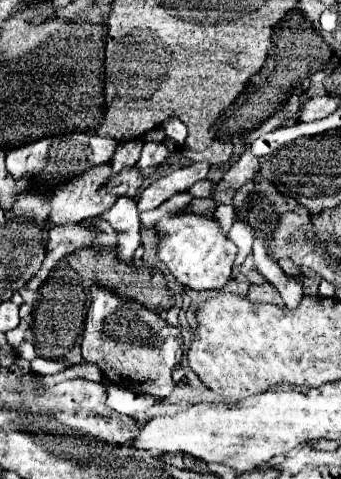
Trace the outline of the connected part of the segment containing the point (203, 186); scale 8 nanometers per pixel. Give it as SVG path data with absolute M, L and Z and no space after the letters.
M209 179L199 181L199 183L191 185L191 187L187 189L187 193L189 193L191 197L211 197L211 195L213 195L213 183L211 183Z

